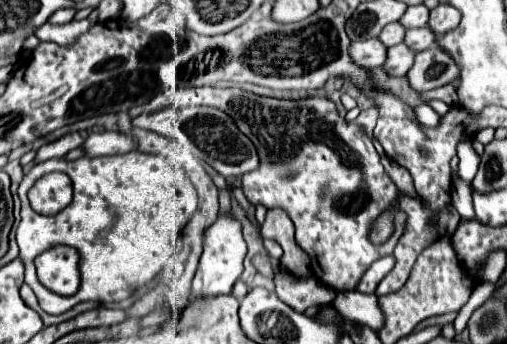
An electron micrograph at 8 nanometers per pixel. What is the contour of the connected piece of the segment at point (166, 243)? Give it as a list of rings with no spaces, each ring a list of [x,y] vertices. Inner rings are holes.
[[[132,128],[128,133],[130,135],[133,135],[133,137],[135,137],[135,135],[143,135],[143,137],[161,137],[157,145],[153,143],[153,147],[155,147],[157,151],[161,151],[161,153],[151,153],[156,155],[149,155],[149,153],[141,153],[141,151],[131,151],[131,153],[125,153],[125,155],[109,155],[109,157],[81,157],[81,159],[77,159],[77,161],[67,161],[67,159],[49,159],[49,161],[45,161],[45,163],[39,163],[39,165],[35,165],[35,167],[33,167],[33,169],[31,169],[31,171],[29,171],[29,173],[27,173],[25,177],[23,177],[23,181],[21,181],[21,185],[19,185],[19,199],[21,199],[21,223],[19,223],[19,227],[17,227],[17,245],[19,245],[19,257],[21,257],[21,261],[23,261],[23,265],[25,265],[25,283],[27,283],[27,285],[29,285],[29,287],[31,287],[31,289],[35,291],[35,295],[37,295],[37,299],[39,299],[39,305],[41,305],[41,309],[43,309],[43,311],[47,311],[47,313],[51,313],[51,315],[59,315],[59,313],[65,313],[67,309],[71,309],[73,305],[77,305],[77,303],[83,303],[83,301],[95,301],[95,303],[119,303],[119,301],[123,301],[123,299],[127,299],[127,297],[131,297],[131,295],[133,295],[133,293],[135,293],[137,289],[141,289],[141,287],[145,287],[147,283],[151,283],[151,281],[153,281],[153,279],[155,279],[155,277],[157,277],[157,275],[161,273],[161,269],[165,267],[165,263],[167,263],[167,261],[169,261],[171,257],[175,257],[177,253],[181,253],[181,249],[183,249],[183,241],[181,241],[181,233],[183,233],[183,229],[185,229],[185,225],[187,225],[187,221],[191,219],[191,215],[193,215],[193,213],[195,213],[195,211],[199,209],[199,197],[197,197],[197,185],[193,185],[193,183],[189,181],[189,171],[191,171],[193,167],[197,167],[197,165],[201,165],[201,167],[205,169],[204,168],[205,162],[201,161],[201,159],[197,159],[197,155],[195,155],[195,151],[193,151],[193,149],[187,149],[187,147],[185,147],[183,143],[179,143],[179,141],[175,141],[175,139],[169,139],[169,137],[165,137],[165,135],[159,135],[159,133],[153,133],[138,128]],[[53,171],[63,171],[63,173],[67,173],[67,175],[71,177],[71,181],[73,181],[73,201],[71,201],[71,203],[69,203],[69,205],[67,205],[67,207],[65,207],[65,209],[63,209],[61,213],[57,213],[57,215],[49,215],[49,217],[47,217],[47,215],[39,215],[39,213],[35,213],[35,211],[33,211],[33,209],[29,207],[29,199],[27,199],[27,191],[29,191],[29,187],[31,187],[31,185],[33,185],[33,183],[37,181],[37,173],[53,173]],[[51,245],[71,245],[71,247],[75,247],[75,249],[77,249],[79,253],[81,253],[81,287],[79,287],[79,291],[77,291],[75,295],[71,295],[71,297],[59,297],[59,295],[55,295],[55,293],[47,293],[47,291],[43,289],[43,287],[37,287],[37,275],[35,275],[35,265],[33,265],[33,261],[35,261],[35,257],[37,257],[37,255],[41,255],[41,253],[43,253],[43,251],[47,251],[47,249],[51,249]]]

